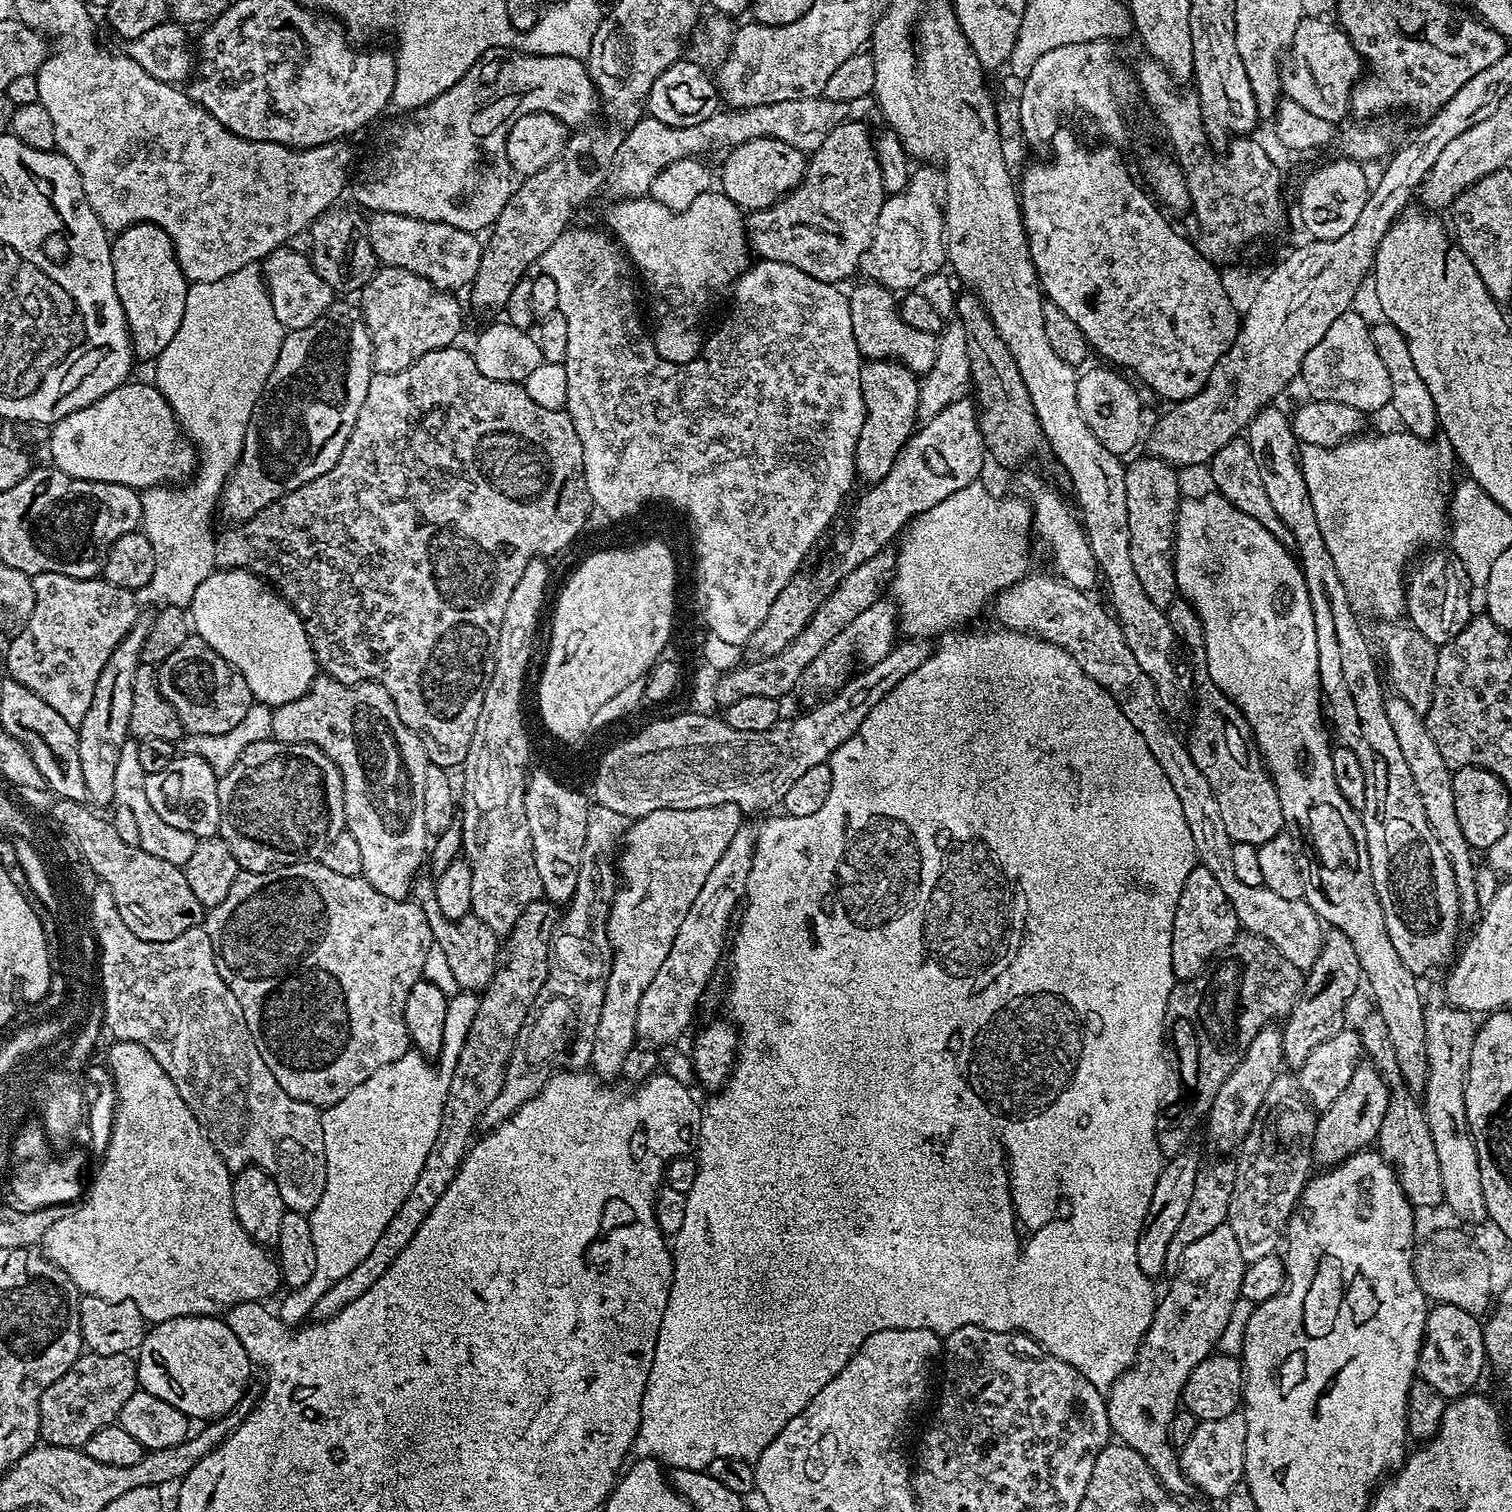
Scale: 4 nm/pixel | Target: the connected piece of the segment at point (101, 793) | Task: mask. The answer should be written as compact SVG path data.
M137 615L134 626L126 634L126 638L122 638L122 642L114 646L114 654L106 658L106 666L102 666L102 674L98 674L98 686L94 686L90 710L86 710L86 718L82 718L82 722L76 728L78 762L82 762L86 794L88 800L100 810L104 810L104 807L107 809L116 798L114 773L118 767L118 754L122 754L122 746L130 740L128 727L130 706L134 702L134 670L138 670L140 665L142 646L146 642L146 634L150 632L151 625L151 615Z

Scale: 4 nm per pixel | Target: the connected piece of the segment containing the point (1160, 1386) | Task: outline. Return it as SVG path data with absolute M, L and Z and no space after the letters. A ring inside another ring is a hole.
M1228 1223L1218 1226L1218 1230L1210 1230L1198 1242L1190 1242L1180 1255L1180 1265L1174 1269L1176 1277L1168 1293L1159 1297L1154 1318L1136 1351L1136 1363L1106 1392L1108 1427L1115 1439L1138 1450L1161 1484L1173 1494L1180 1494L1186 1488L1186 1481L1168 1431L1181 1407L1186 1380L1198 1362L1213 1355L1230 1322L1230 1314L1241 1299L1245 1267L1238 1240Z

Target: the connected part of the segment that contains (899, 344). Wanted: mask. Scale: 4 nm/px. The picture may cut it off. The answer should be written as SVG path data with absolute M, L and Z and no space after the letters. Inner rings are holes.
M871 282L864 283L847 293L850 322L854 326L854 338L858 342L861 357L900 361L915 374L930 371L934 366L937 337L930 332L914 330L914 326L902 319L897 297L892 297L895 296L893 289Z

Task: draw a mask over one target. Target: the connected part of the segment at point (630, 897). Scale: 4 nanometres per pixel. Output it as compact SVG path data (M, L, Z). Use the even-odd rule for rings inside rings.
M719 804L713 808L667 808L654 810L654 814L637 816L629 823L626 843L618 856L618 872L623 887L612 900L612 909L608 915L608 941L612 947L612 969L608 975L606 994L602 1002L602 1014L594 1030L591 1071L605 1082L615 1081L621 1075L623 1062L632 1048L637 1047L635 1019L638 1018L638 1004L647 986L657 976L666 954L673 945L674 936L682 918L689 913L698 890L705 885L710 870L725 853L730 840L742 825L742 813L733 804Z

